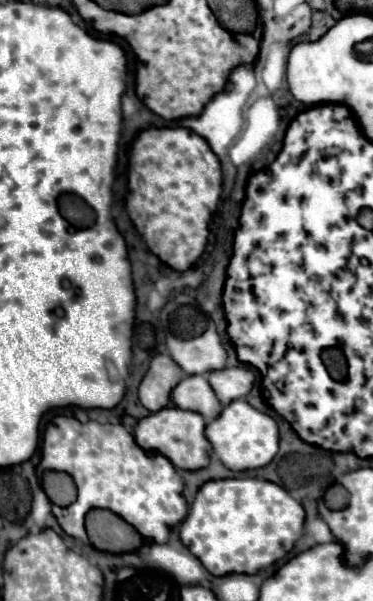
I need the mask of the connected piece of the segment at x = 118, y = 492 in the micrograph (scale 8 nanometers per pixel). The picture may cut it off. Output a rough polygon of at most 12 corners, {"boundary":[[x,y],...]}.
{"boundary":[[55,417],[39,471],[69,473],[53,507],[87,543],[85,515],[117,513],[167,543],[187,517],[183,479],[123,425]]}

